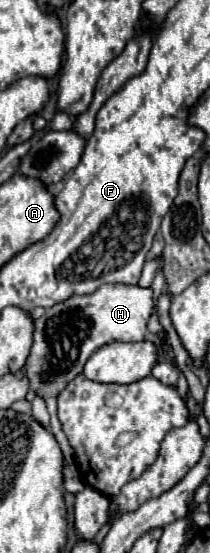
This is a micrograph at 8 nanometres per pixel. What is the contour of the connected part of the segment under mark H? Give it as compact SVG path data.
M101 284L91 296L71 296L71 300L63 300L35 320L35 340L31 354L27 358L27 378L31 382L31 388L37 392L37 396L45 398L47 410L51 414L51 420L57 422L57 396L59 392L83 372L83 366L87 358L103 344L109 344L113 340L119 342L139 342L145 338L147 332L147 322L149 316L155 310L155 298L153 298L153 288L141 288L137 284Z

